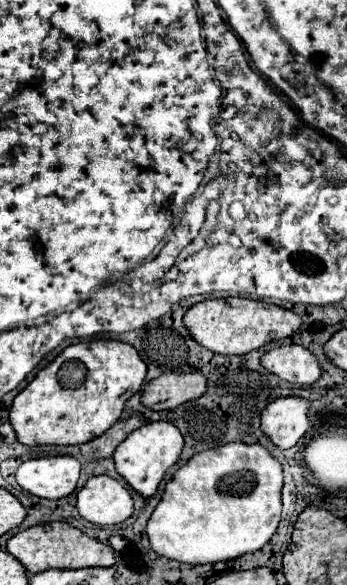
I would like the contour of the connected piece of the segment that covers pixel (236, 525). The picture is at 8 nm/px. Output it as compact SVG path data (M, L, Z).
M236 441L216 449L202 451L194 455L186 465L182 465L174 473L174 477L166 483L162 499L148 521L146 533L150 545L158 555L190 565L228 561L246 553L254 553L270 541L280 523L280 511L282 511L280 491L282 491L282 465L260 443L248 445Z

